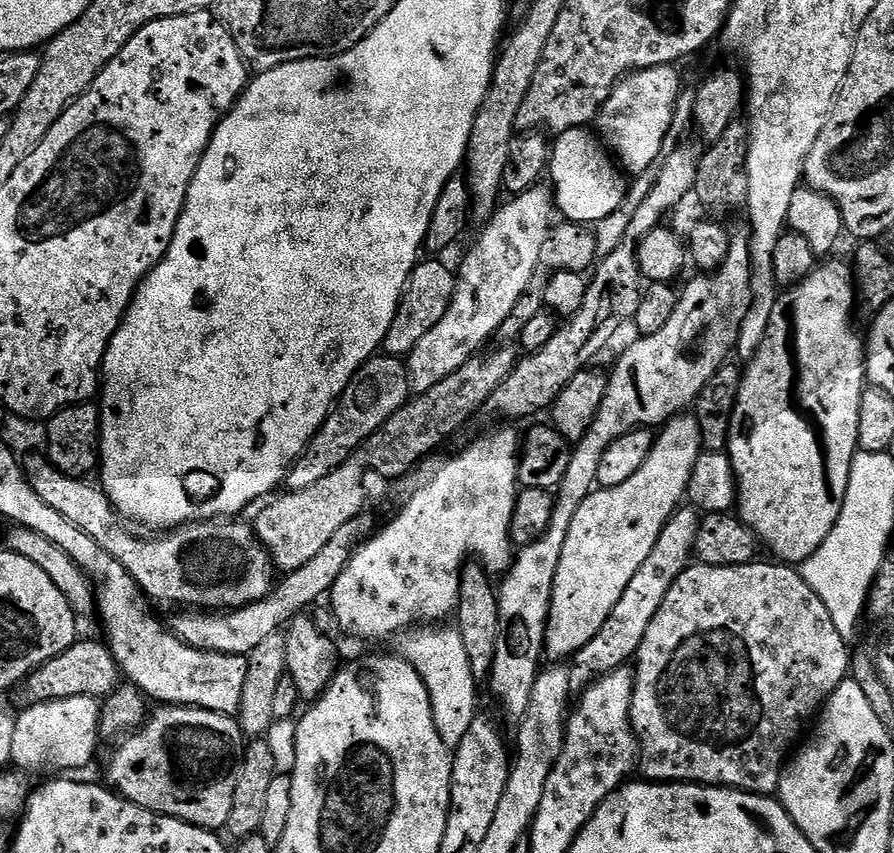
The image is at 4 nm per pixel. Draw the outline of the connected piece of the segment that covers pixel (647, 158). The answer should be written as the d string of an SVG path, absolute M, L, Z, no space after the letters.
M663 64L657 68L641 68L625 76L596 115L595 131L625 173L646 171L661 159L665 151L664 139L672 128L676 103L680 100L680 76L676 70L673 65Z

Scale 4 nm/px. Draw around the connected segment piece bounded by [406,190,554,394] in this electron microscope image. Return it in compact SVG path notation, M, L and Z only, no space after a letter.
M538 191L513 195L509 204L501 203L491 220L483 225L484 233L461 262L460 272L455 273L456 287L451 289L446 314L406 357L408 382L413 393L438 386L442 378L454 374L454 370L477 355L485 347L483 344L499 333L514 306L518 306L518 298L522 298L526 286L530 286L540 264L542 242L546 242L554 227L553 193Z

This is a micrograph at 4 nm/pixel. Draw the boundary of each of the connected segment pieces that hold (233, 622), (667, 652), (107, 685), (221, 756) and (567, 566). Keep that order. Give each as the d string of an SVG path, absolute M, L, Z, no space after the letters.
M368 514L356 516L350 522L346 522L322 546L306 566L287 573L284 581L277 583L265 600L259 600L256 604L247 604L245 608L225 611L223 614L205 614L200 610L188 610L185 616L176 616L170 625L170 631L182 643L186 643L198 650L217 652L222 655L234 655L246 658L262 642L262 638L270 638L270 634L280 632L291 621L292 617L301 615L305 610L311 609L319 596L327 597L332 591L338 574L347 566L354 549L363 544L369 536L373 535L372 520Z
M753 562L742 566L710 566L693 563L670 586L662 606L642 638L640 649L634 657L632 678L632 701L630 722L638 745L638 772L648 782L683 782L685 784L707 784L717 788L739 788L741 792L753 792L759 796L772 796L780 787L780 773L790 756L790 749L801 739L804 719L823 705L826 697L849 675L849 641L838 634L830 610L822 606L818 594L810 590L803 575L795 567L783 562L760 564Z
M77 639L76 643L70 645L62 654L50 658L35 672L31 672L22 684L29 701L65 700L79 696L103 698L116 691L122 680L120 668L107 645L100 640L99 642Z
M160 706L156 709L157 712L153 716L151 713L147 722L123 737L125 740L109 758L108 776L112 779L111 787L131 804L159 812L161 816L173 816L199 828L223 829L230 818L230 806L234 806L236 766L246 744L239 719L208 709L199 709L197 712L192 707Z
M677 414L659 432L652 441L652 449L646 462L638 466L638 474L626 478L622 486L593 490L574 514L568 541L562 546L557 572L554 574L548 624L545 626L544 652L556 659L553 661L564 662L564 659L567 661L575 657L576 652L582 650L582 646L586 646L586 642L590 642L590 638L594 638L598 630L602 630L602 622L610 618L610 610L614 610L618 598L622 598L622 590L630 586L630 578L638 574L638 566L642 566L642 562L646 562L646 554L654 550L654 542L664 524L685 499L694 462L698 462L702 451L700 427L695 415Z

